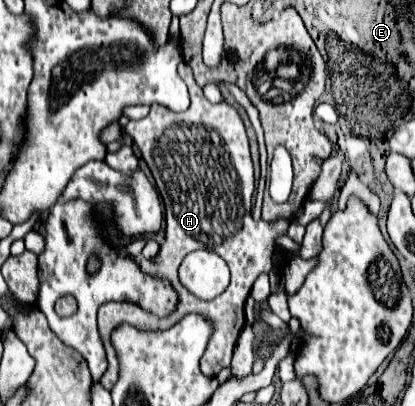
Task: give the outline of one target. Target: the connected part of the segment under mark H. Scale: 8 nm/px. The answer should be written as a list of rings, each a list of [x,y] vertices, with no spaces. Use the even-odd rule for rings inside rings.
[[[181,62],[177,70],[189,88],[191,106],[185,112],[171,112],[165,106],[151,104],[149,106],[151,110],[143,120],[129,122],[123,128],[123,134],[129,134],[139,146],[143,160],[153,172],[157,190],[165,204],[165,222],[167,222],[165,244],[161,246],[159,254],[153,260],[149,260],[149,264],[139,264],[139,268],[145,274],[165,278],[173,286],[173,290],[177,292],[177,308],[173,314],[165,318],[153,316],[141,310],[141,306],[137,304],[103,304],[99,308],[97,322],[101,330],[101,342],[109,362],[99,384],[107,390],[113,388],[119,376],[119,364],[117,364],[115,350],[109,342],[109,334],[117,324],[123,324],[123,322],[129,322],[133,326],[137,324],[139,328],[145,328],[147,324],[155,328],[169,328],[169,324],[173,322],[171,320],[173,316],[181,318],[189,312],[203,314],[213,324],[213,336],[201,358],[201,370],[205,376],[217,376],[221,368],[229,366],[237,336],[245,326],[243,306],[251,292],[251,286],[259,274],[269,272],[273,268],[271,258],[275,252],[275,240],[279,234],[283,234],[288,229],[290,224],[283,218],[274,223],[255,221],[251,218],[251,196],[256,189],[256,178],[245,126],[233,106],[229,106],[227,102],[211,104],[203,96],[203,90],[197,86],[189,64]],[[199,248],[217,252],[221,258],[225,258],[231,270],[231,282],[227,290],[209,302],[189,300],[189,292],[183,290],[178,277],[181,260],[189,252]]]

